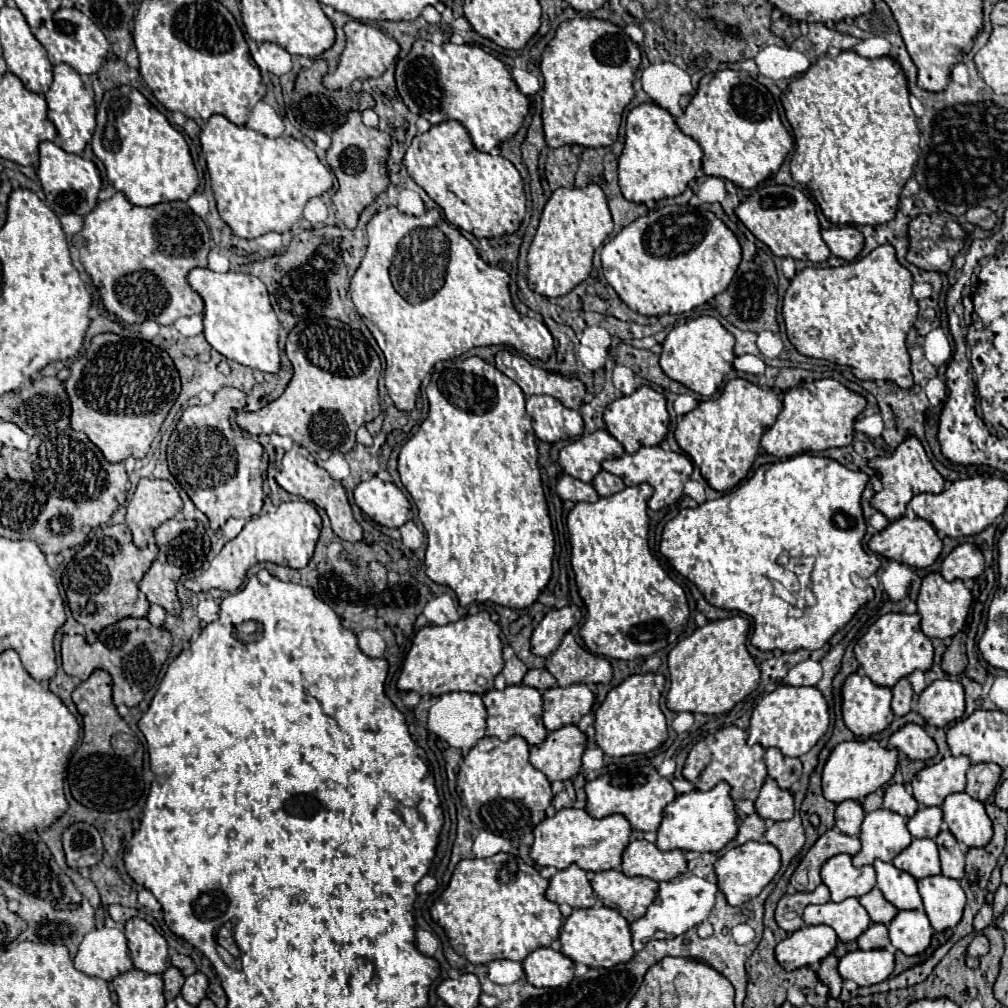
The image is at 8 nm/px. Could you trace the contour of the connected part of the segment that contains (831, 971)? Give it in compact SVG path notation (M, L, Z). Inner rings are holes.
M829 954L827 958L821 960L821 966L817 970L819 980L829 986L829 994L833 998L837 998L841 994L841 988L843 988L843 978L837 972L837 964L839 964L839 958L835 954Z

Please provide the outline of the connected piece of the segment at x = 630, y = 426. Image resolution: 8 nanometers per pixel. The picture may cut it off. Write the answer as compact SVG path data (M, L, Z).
M641 386L631 396L613 400L605 408L603 420L605 420L607 432L623 444L627 454L633 454L637 452L637 448L643 448L643 446L657 446L665 438L669 428L669 412L665 408L665 396L655 392L649 386Z

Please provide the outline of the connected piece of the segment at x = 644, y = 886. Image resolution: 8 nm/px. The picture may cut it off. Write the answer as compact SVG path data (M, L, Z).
M621 870L597 872L591 880L597 898L617 910L629 924L645 916L657 896L657 882L651 878L629 878Z

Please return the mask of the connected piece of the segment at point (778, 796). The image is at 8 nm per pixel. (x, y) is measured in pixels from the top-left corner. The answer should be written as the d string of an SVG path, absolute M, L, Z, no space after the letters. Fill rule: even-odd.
M765 778L765 784L755 800L755 812L763 820L791 820L793 818L793 796L789 790L781 790L773 778Z

